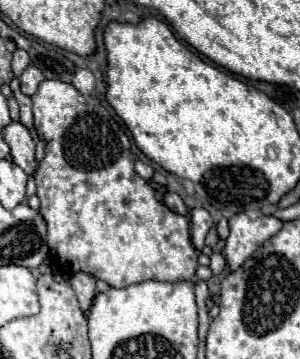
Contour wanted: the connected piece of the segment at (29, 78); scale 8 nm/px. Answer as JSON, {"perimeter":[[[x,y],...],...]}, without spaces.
{"perimeter":[[[29,66],[29,68],[19,76],[19,80],[21,80],[21,92],[27,94],[27,96],[33,96],[33,94],[37,92],[37,86],[45,80],[45,76],[43,76],[43,72],[41,72],[37,66]]]}

